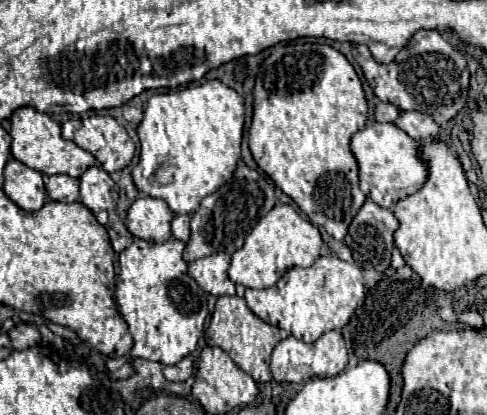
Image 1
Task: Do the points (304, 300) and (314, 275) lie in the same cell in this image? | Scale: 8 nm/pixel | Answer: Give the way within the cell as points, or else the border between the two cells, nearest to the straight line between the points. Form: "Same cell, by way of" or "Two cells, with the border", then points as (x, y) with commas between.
Same cell, by way of (310, 288)

